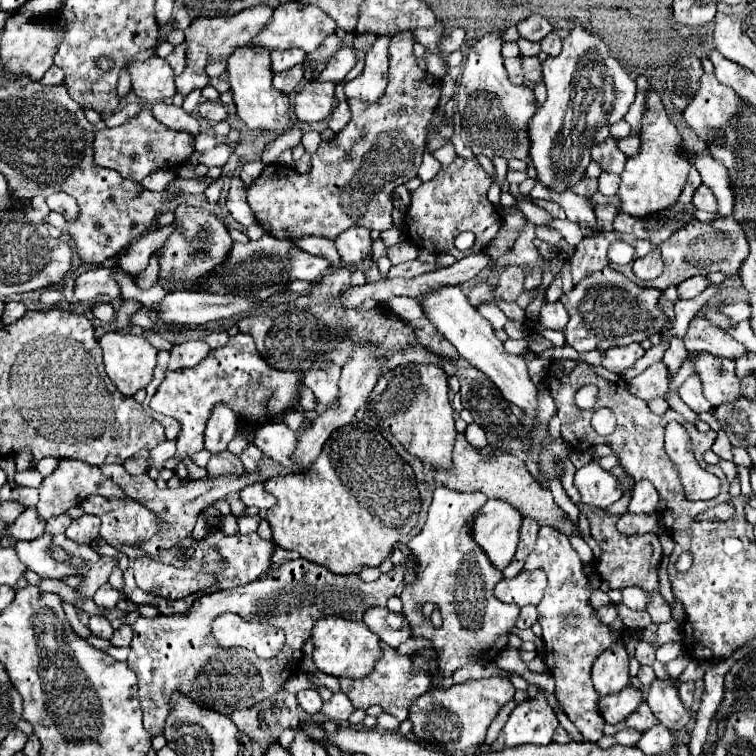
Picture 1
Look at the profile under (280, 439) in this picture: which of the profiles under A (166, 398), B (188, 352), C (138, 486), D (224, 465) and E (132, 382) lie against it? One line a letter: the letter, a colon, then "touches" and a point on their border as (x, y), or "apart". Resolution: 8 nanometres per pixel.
A: touches (262, 423)
B: apart
C: touches (277, 461)
D: apart
E: apart

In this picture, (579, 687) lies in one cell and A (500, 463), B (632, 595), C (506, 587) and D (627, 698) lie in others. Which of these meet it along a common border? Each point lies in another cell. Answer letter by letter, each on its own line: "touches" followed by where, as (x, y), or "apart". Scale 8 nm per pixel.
A: touches (555, 529)
B: apart
C: touches (546, 577)
D: touches (600, 710)

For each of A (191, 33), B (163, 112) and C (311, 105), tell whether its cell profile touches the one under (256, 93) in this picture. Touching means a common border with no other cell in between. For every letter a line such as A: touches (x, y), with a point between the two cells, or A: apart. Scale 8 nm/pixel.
A: touches (237, 47)
B: apart
C: touches (292, 104)

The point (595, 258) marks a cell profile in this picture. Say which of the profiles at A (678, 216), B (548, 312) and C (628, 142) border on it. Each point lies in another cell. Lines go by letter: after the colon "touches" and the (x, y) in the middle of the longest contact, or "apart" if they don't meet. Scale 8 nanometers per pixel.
A: touches (620, 231)
B: apart
C: apart

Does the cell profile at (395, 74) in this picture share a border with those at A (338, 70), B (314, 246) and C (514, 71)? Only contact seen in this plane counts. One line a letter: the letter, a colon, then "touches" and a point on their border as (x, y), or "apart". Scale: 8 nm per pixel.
A: apart
B: touches (314, 236)
C: apart

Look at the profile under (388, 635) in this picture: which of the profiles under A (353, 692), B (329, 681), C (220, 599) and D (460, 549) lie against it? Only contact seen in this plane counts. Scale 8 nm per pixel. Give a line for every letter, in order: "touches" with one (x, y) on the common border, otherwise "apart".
A: touches (388, 644)
B: apart
C: touches (371, 607)
D: touches (408, 623)

